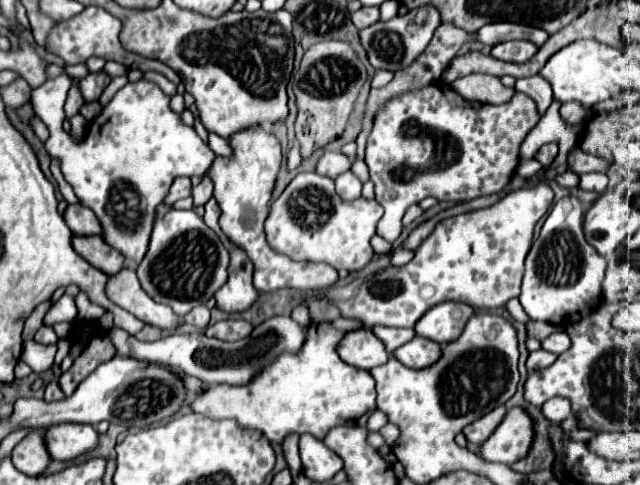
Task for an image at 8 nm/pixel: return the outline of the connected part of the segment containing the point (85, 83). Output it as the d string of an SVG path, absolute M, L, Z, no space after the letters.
M104 71L90 73L90 75L82 77L82 79L78 79L78 89L80 89L80 95L82 95L84 103L98 101L108 83L110 83L110 77Z

